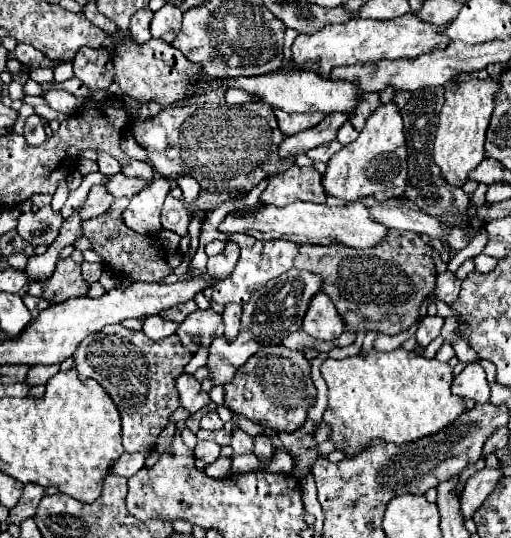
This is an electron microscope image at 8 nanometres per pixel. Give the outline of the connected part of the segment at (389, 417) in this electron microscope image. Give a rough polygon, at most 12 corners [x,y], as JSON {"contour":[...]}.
{"contour":[[405,348],[325,358],[323,420],[347,456],[465,410],[453,368]]}

